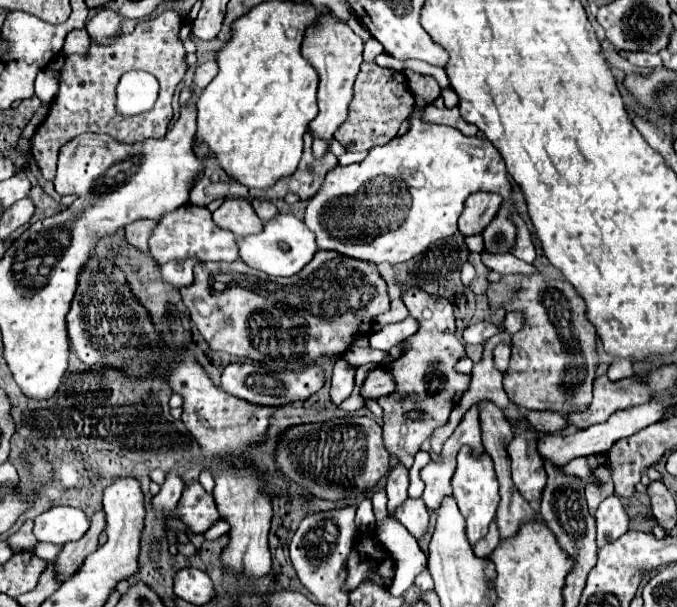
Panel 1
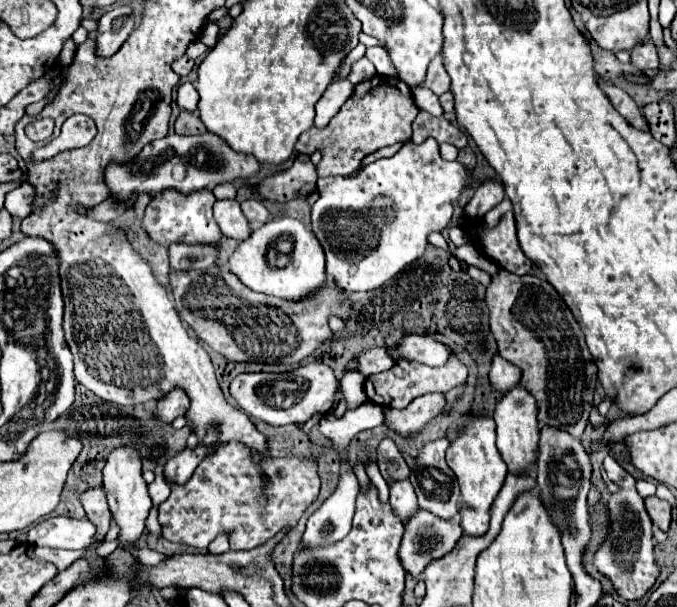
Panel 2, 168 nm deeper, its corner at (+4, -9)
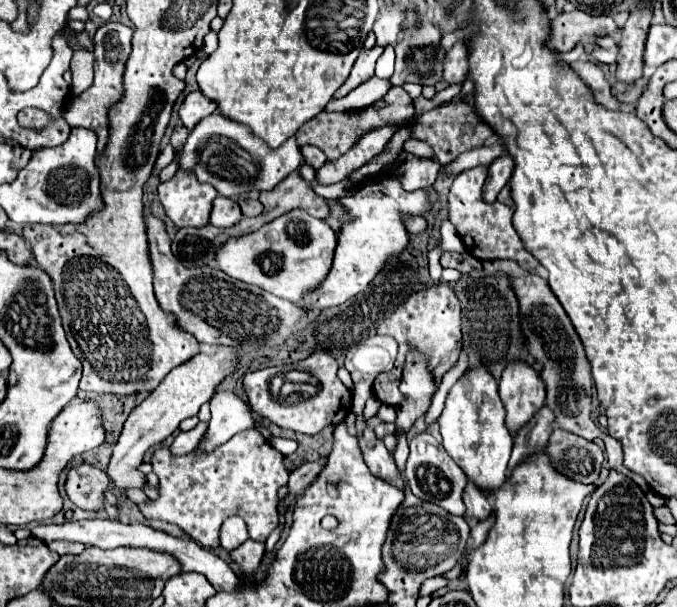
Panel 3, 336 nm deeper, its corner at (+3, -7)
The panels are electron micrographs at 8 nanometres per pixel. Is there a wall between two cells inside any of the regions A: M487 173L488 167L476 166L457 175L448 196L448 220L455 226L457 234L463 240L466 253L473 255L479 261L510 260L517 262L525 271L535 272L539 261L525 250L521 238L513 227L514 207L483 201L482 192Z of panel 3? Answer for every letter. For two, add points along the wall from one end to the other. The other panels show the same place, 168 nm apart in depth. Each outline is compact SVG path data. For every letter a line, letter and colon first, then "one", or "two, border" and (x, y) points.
A: one

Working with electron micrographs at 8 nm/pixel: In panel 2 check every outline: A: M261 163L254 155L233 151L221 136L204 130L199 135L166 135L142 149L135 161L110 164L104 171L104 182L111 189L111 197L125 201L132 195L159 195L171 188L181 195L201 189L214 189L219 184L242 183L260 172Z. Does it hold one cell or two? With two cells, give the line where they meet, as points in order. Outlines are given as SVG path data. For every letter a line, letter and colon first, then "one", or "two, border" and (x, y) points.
A: one

